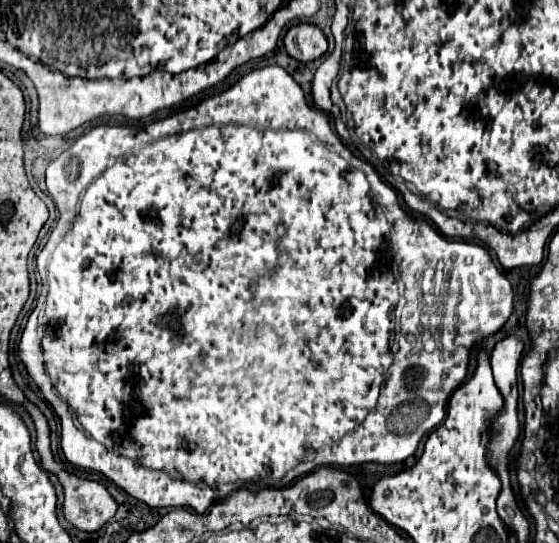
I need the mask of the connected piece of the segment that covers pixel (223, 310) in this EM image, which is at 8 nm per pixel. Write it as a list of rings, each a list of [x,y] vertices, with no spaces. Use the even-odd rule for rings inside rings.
[[[267,66],[267,68],[261,68],[261,70],[253,70],[253,72],[251,72],[251,74],[247,74],[247,76],[243,76],[243,78],[241,78],[241,80],[239,80],[239,82],[237,82],[237,84],[235,84],[235,86],[231,86],[231,88],[229,88],[229,90],[225,90],[225,91],[224,91],[224,92],[221,92],[221,93],[220,93],[220,94],[217,94],[217,95],[214,95],[214,96],[212,96],[212,97],[210,97],[210,98],[208,98],[208,99],[205,99],[205,100],[203,100],[203,101],[201,101],[201,102],[200,102],[200,103],[198,103],[198,104],[197,104],[197,105],[195,105],[195,106],[192,106],[192,107],[189,107],[189,108],[187,108],[187,109],[184,109],[184,110],[182,110],[182,111],[179,111],[179,112],[177,112],[177,113],[176,113],[176,114],[173,114],[173,116],[169,116],[169,118],[163,118],[163,119],[159,119],[159,120],[155,120],[155,121],[153,121],[153,122],[152,122],[152,123],[150,123],[150,124],[149,124],[149,126],[145,126],[145,128],[141,128],[141,130],[133,130],[133,128],[129,128],[129,126],[126,126],[126,125],[125,125],[125,126],[124,126],[124,125],[120,125],[120,126],[119,126],[119,125],[116,125],[116,126],[110,126],[110,125],[98,125],[98,126],[95,126],[95,128],[93,128],[93,130],[89,130],[89,132],[87,132],[87,134],[85,134],[85,136],[81,136],[81,138],[79,138],[79,140],[77,140],[77,142],[75,142],[75,144],[73,144],[73,146],[71,146],[71,148],[69,148],[69,150],[67,150],[67,152],[63,152],[63,154],[61,154],[61,156],[59,156],[59,158],[57,158],[57,160],[53,160],[53,196],[51,196],[51,198],[53,198],[53,202],[55,202],[55,206],[57,206],[57,210],[59,210],[59,222],[57,222],[57,226],[55,226],[55,230],[53,230],[53,232],[51,232],[51,238],[49,238],[49,239],[48,239],[48,241],[47,241],[47,243],[46,243],[46,245],[45,245],[45,247],[44,247],[44,248],[43,248],[43,250],[41,250],[41,254],[39,254],[39,255],[38,255],[38,256],[37,256],[37,258],[36,258],[36,261],[37,261],[37,271],[38,271],[38,272],[39,272],[39,274],[40,274],[40,276],[41,276],[41,279],[42,279],[42,285],[43,285],[43,286],[44,286],[44,288],[43,288],[43,289],[42,289],[42,290],[41,290],[41,292],[40,292],[40,295],[39,295],[39,297],[38,297],[38,299],[37,299],[37,306],[36,306],[36,307],[35,307],[35,308],[34,308],[34,311],[33,311],[33,312],[32,312],[32,313],[31,313],[31,314],[30,314],[30,316],[29,316],[29,318],[28,318],[28,321],[27,321],[27,324],[26,324],[26,327],[25,327],[25,329],[24,329],[24,330],[23,330],[23,333],[22,333],[22,336],[21,336],[21,339],[20,339],[20,343],[19,343],[19,356],[21,356],[21,360],[23,360],[23,364],[25,364],[25,366],[27,366],[27,370],[29,370],[29,376],[31,376],[31,378],[33,378],[33,380],[35,380],[35,384],[37,384],[37,386],[39,386],[39,388],[41,388],[41,392],[43,392],[43,396],[45,396],[45,398],[47,398],[47,402],[49,402],[49,404],[51,404],[51,406],[53,406],[53,408],[55,408],[55,412],[57,412],[57,416],[59,416],[59,420],[61,420],[61,448],[63,448],[63,454],[65,454],[65,458],[67,458],[67,460],[69,460],[69,462],[71,462],[71,464],[73,464],[73,466],[79,466],[79,468],[89,468],[89,470],[97,470],[97,472],[101,472],[101,474],[105,474],[105,476],[107,476],[107,478],[109,478],[109,480],[113,480],[113,482],[115,482],[115,484],[117,484],[117,486],[119,486],[119,488],[123,488],[123,490],[125,490],[125,492],[127,492],[127,494],[131,494],[131,496],[133,496],[133,498],[137,498],[137,500],[141,500],[141,502],[145,502],[145,504],[147,504],[147,506],[151,506],[151,508],[161,508],[161,506],[183,506],[183,508],[187,508],[187,506],[189,506],[189,508],[193,508],[193,510],[195,510],[195,512],[199,512],[199,514],[203,514],[203,512],[205,512],[205,510],[207,510],[207,508],[209,508],[209,506],[211,506],[211,504],[215,504],[215,502],[221,502],[221,500],[223,500],[223,498],[227,498],[227,496],[229,496],[229,492],[231,492],[231,490],[237,490],[237,488],[241,488],[241,486],[243,486],[243,484],[247,484],[247,482],[257,482],[257,484],[263,484],[263,480],[259,480],[259,478],[267,478],[267,476],[271,476],[271,478],[275,478],[275,480],[281,480],[281,478],[283,478],[283,476],[285,476],[285,486],[287,486],[287,484],[289,484],[289,482],[291,482],[291,480],[293,480],[293,478],[297,478],[297,476],[301,476],[301,474],[305,474],[305,472],[309,472],[309,470],[313,470],[313,468],[315,468],[315,466],[333,466],[333,468],[341,468],[341,466],[353,466],[353,464],[365,464],[365,462],[381,462],[381,464],[393,464],[393,462],[403,462],[403,460],[405,460],[405,458],[407,458],[407,456],[411,456],[411,454],[413,454],[413,452],[415,452],[415,450],[417,450],[417,444],[419,444],[419,440],[421,440],[421,438],[423,438],[423,434],[425,434],[425,432],[429,432],[429,430],[433,430],[433,428],[435,428],[435,426],[439,426],[439,424],[441,424],[441,422],[443,422],[443,418],[445,418],[445,406],[447,406],[447,402],[449,402],[449,396],[451,396],[451,394],[453,394],[453,390],[455,390],[455,388],[457,388],[457,386],[459,386],[459,384],[461,384],[461,382],[463,382],[463,378],[465,378],[465,376],[467,376],[467,364],[469,364],[469,352],[471,352],[471,348],[473,348],[473,344],[479,344],[479,342],[481,342],[481,340],[483,340],[483,338],[487,338],[487,336],[491,336],[491,334],[495,334],[495,332],[497,332],[497,330],[499,330],[499,328],[501,328],[501,326],[503,326],[503,324],[505,324],[505,322],[507,322],[507,318],[509,318],[509,316],[511,316],[511,312],[513,312],[513,290],[511,290],[511,284],[509,284],[509,280],[507,280],[507,278],[505,278],[505,276],[503,276],[503,274],[501,274],[501,272],[499,272],[499,270],[497,270],[497,266],[495,266],[495,262],[493,262],[493,260],[491,260],[491,256],[489,256],[489,252],[487,252],[487,250],[485,250],[485,248],[483,248],[483,246],[479,246],[479,244],[471,244],[471,242],[453,242],[453,240],[449,240],[449,238],[445,238],[445,236],[443,236],[443,234],[441,234],[441,232],[439,232],[439,230],[437,230],[437,228],[433,228],[433,226],[431,226],[431,224],[429,224],[429,222],[427,222],[427,220],[425,220],[425,218],[417,218],[417,214],[411,214],[411,212],[407,212],[407,210],[403,210],[403,208],[401,208],[401,206],[400,206],[400,204],[399,204],[399,199],[398,199],[398,196],[397,196],[397,192],[393,192],[393,190],[394,190],[394,189],[393,189],[393,188],[391,188],[391,186],[389,186],[389,184],[385,184],[385,182],[384,182],[384,181],[383,181],[383,180],[381,180],[381,178],[380,178],[380,177],[379,177],[379,175],[378,175],[378,173],[377,173],[377,172],[376,172],[376,171],[375,171],[375,170],[373,170],[373,166],[371,166],[371,165],[370,165],[370,164],[369,164],[369,163],[368,163],[368,162],[366,162],[366,161],[362,161],[362,160],[361,160],[361,159],[359,159],[359,158],[357,158],[357,157],[355,157],[355,156],[354,156],[354,155],[353,155],[353,154],[352,154],[352,153],[351,153],[351,151],[350,151],[350,150],[349,150],[349,149],[348,149],[348,148],[347,148],[347,147],[346,147],[346,146],[345,146],[345,145],[344,145],[344,144],[343,144],[343,142],[342,142],[342,141],[341,141],[341,139],[340,139],[340,138],[338,138],[338,136],[335,136],[335,132],[333,132],[333,130],[331,130],[331,124],[329,124],[329,118],[327,118],[327,116],[325,116],[325,114],[323,114],[323,112],[319,112],[319,110],[313,110],[313,108],[311,108],[311,106],[309,106],[309,104],[307,104],[307,100],[305,100],[305,94],[303,94],[303,90],[301,90],[301,86],[299,86],[299,84],[297,84],[297,82],[295,82],[295,80],[293,80],[293,78],[291,78],[291,76],[289,76],[289,74],[287,74],[287,72],[285,72],[285,70],[283,70],[283,68],[279,68],[279,66]],[[400,297],[405,297],[405,300],[406,300],[406,306],[405,306],[405,308],[396,308],[396,306],[397,306],[397,303],[398,303],[398,301],[399,301],[399,298],[400,298]],[[44,309],[45,309],[45,336],[43,336],[43,340],[41,340],[41,314],[39,314],[39,311],[44,311]],[[319,448],[321,448],[321,452],[317,452],[317,456],[313,456],[313,460],[305,460],[305,458],[307,458],[307,456],[311,456],[311,454],[313,454],[313,452],[315,452],[315,450],[319,450]]]

